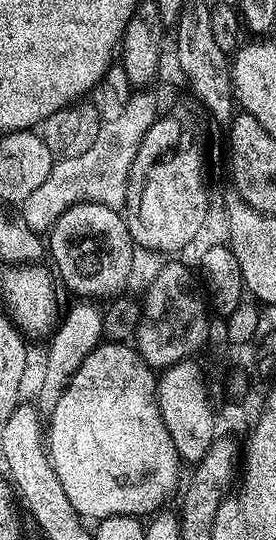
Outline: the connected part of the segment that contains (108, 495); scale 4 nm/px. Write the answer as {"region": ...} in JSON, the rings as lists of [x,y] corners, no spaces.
{"region":[[[102,341],[83,364],[74,372],[69,380],[69,387],[59,396],[59,404],[55,404],[55,412],[47,418],[47,449],[49,462],[53,466],[55,476],[59,476],[59,484],[63,484],[63,492],[67,492],[67,500],[71,500],[71,508],[81,515],[82,519],[100,520],[111,516],[152,516],[162,509],[161,506],[173,494],[177,486],[177,477],[181,474],[183,460],[177,455],[175,440],[171,440],[171,432],[167,432],[167,424],[163,424],[163,416],[157,407],[158,375],[154,367],[148,366],[132,345],[123,342]]]}

